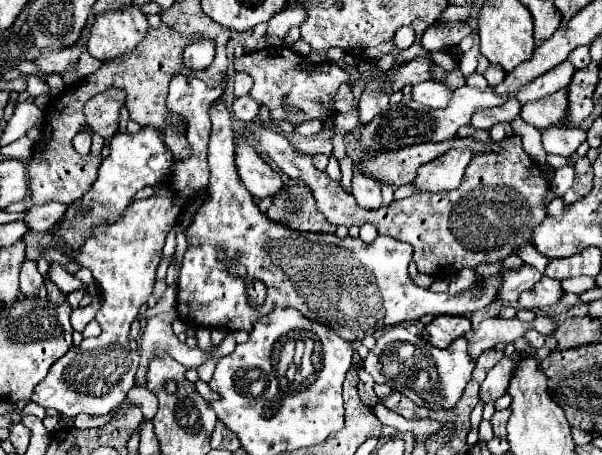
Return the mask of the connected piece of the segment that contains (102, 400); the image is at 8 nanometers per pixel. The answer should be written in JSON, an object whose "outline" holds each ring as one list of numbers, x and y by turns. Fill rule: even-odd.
{"outline":[[174,76,170,82,168,108,178,112,188,120,186,138,190,142,190,158,174,160,170,173,164,182,156,186,154,196,132,202,118,222,102,224,92,230,92,236,76,252,66,252,68,260,92,270,94,280,100,284,102,306,98,310,98,322,102,334,98,338,84,338,78,348,70,348,62,360,56,360,44,378,44,388,36,388,32,400,44,408,54,408,64,416,78,416,80,412,88,416,106,416,118,404,124,402,128,390,134,386,134,374,140,362,138,352,130,350,128,332,132,320,138,316,142,304,148,302,154,282,156,268,162,258,162,248,166,234,172,230,182,214,184,202,188,202,196,192,208,188,210,168,208,168,208,140,210,140,210,104,224,94,224,86,208,88,202,80,194,76]]}

